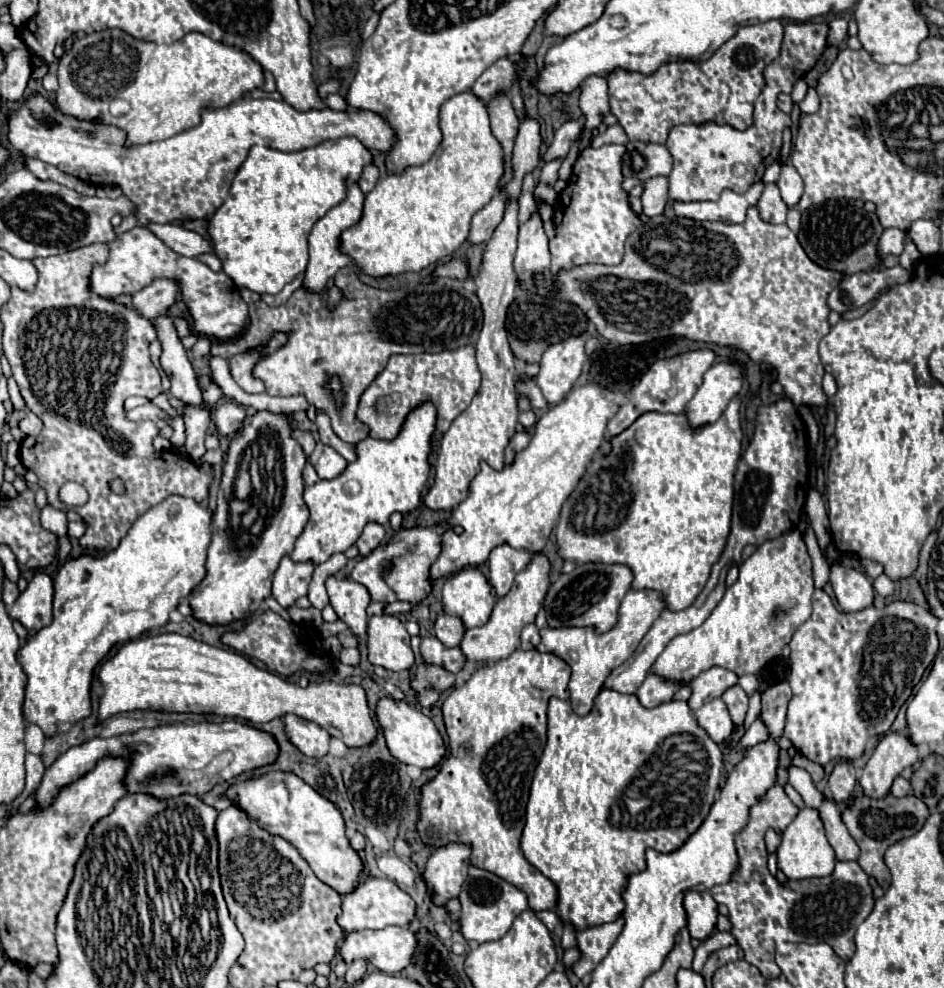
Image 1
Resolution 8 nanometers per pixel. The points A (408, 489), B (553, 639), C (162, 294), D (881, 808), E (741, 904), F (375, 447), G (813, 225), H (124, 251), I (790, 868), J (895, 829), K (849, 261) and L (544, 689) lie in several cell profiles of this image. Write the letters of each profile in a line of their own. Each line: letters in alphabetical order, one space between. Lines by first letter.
A F
B
C
D J
E
G K
H
I
L

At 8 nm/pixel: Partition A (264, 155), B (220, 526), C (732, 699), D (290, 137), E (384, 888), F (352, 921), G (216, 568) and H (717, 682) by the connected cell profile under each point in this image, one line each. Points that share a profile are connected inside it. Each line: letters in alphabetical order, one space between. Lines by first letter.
A
B G
C
D
E F
H

